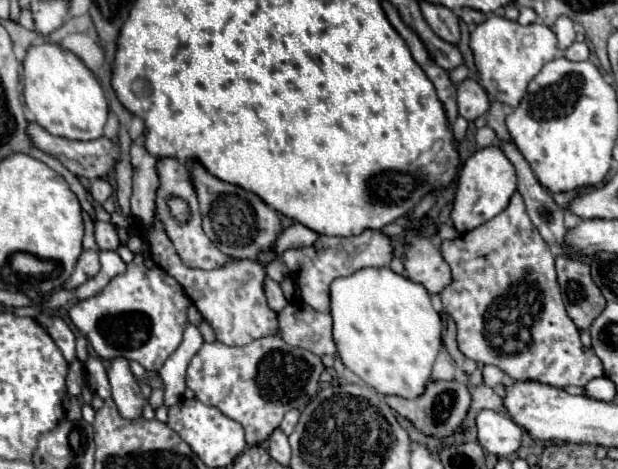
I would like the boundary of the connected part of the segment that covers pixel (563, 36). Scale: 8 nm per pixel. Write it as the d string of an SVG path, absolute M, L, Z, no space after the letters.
M558 17L558 21L556 21L556 25L554 25L554 33L556 33L556 37L558 37L558 47L560 49L566 49L566 47L570 47L572 43L574 43L574 37L576 37L576 33L574 33L574 29L572 29L572 19L568 19L568 17Z

